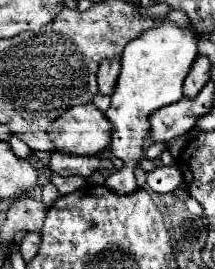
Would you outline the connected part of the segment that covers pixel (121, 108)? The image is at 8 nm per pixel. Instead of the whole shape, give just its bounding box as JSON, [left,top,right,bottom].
[105,22,197,166]

